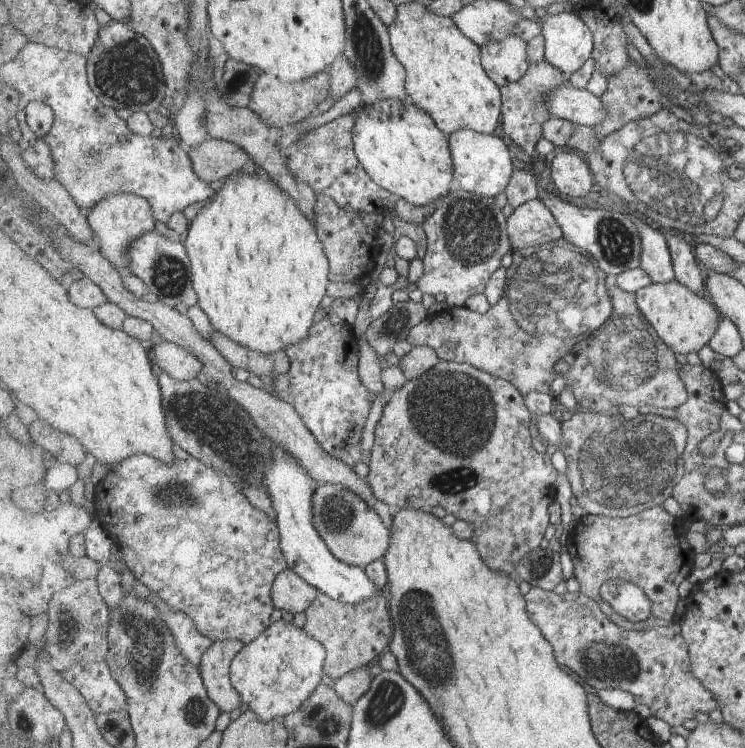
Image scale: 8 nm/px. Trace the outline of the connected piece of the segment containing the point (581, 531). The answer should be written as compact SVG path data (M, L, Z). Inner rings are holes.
M662 506L633 514L627 519L587 513L576 522L573 544L568 548L580 592L595 600L605 616L621 628L647 631L659 626L670 626L681 600L679 586L693 570L696 555L687 542L683 524L683 520L670 516ZM611 580L629 580L643 588L652 601L651 617L640 623L631 623L604 602L601 599L601 588Z

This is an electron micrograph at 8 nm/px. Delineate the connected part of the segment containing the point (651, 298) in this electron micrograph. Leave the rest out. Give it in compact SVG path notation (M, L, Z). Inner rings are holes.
M676 279L644 287L636 293L636 301L638 308L641 308L646 319L657 330L658 336L677 354L698 354L705 346L710 345L720 328L720 313L709 302L709 298L705 298L702 293L692 292Z

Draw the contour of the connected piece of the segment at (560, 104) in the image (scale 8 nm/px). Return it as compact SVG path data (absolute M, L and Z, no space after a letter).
M571 85L559 86L549 92L545 104L551 116L575 122L578 126L594 128L608 116L601 97Z

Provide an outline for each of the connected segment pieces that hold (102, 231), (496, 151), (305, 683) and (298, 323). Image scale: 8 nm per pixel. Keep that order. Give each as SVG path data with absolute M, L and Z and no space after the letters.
M120 193L106 197L86 215L92 231L99 238L101 253L116 267L128 267L128 248L142 235L155 230L156 217L152 205L137 194Z
M462 129L449 136L449 142L457 187L493 199L497 194L506 192L519 164L511 158L507 144L499 136L481 134L472 129Z
M279 620L235 656L230 669L233 687L247 707L266 723L294 715L321 686L328 653L304 628Z
M262 169L225 181L216 192L216 200L205 205L190 224L183 244L191 260L198 306L209 316L214 329L243 347L261 353L287 350L309 337L331 281L330 261L314 222Z

